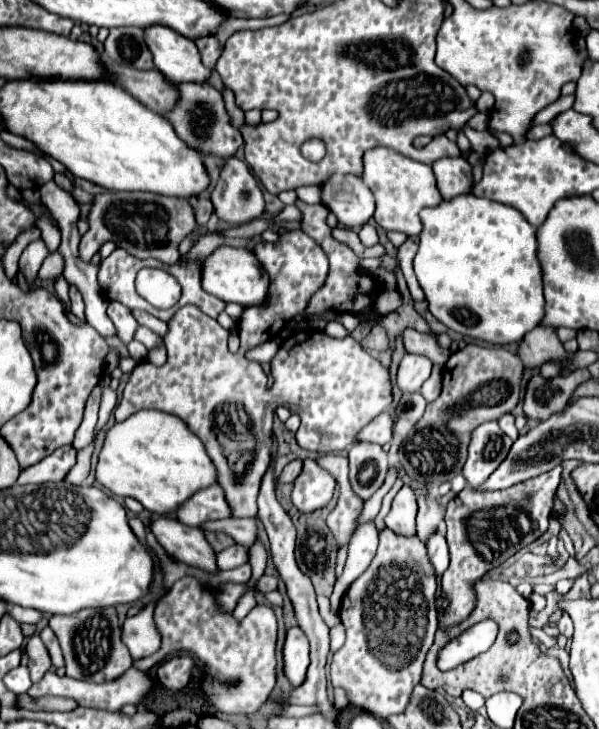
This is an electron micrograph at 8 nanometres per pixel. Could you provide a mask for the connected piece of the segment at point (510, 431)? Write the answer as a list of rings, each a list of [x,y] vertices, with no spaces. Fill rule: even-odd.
[[[506,413],[506,415],[502,415],[502,417],[498,419],[498,423],[500,423],[500,427],[502,427],[502,431],[504,431],[506,435],[510,435],[512,439],[518,439],[518,429],[516,429],[516,425],[514,425],[514,415]]]

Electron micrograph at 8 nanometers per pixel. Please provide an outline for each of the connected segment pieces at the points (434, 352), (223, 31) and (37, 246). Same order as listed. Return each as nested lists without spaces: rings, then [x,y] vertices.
[[[404,329],[402,333],[402,343],[406,347],[408,353],[416,353],[416,355],[426,355],[432,363],[444,365],[446,359],[450,357],[450,351],[440,349],[436,345],[436,337],[434,335],[426,335],[426,333],[418,333],[416,329]]]
[[[280,14],[278,17],[266,17],[266,19],[230,19],[226,21],[224,27],[220,27],[216,33],[216,39],[220,39],[220,43],[226,43],[226,39],[240,31],[240,29],[262,29],[262,27],[268,27],[268,25],[278,25],[282,21],[288,21],[290,15]]]
[[[36,239],[36,241],[32,241],[32,243],[24,249],[24,253],[22,253],[22,257],[20,257],[20,273],[24,275],[30,291],[38,289],[38,285],[36,285],[36,275],[38,275],[38,269],[40,269],[40,265],[42,265],[42,261],[46,259],[46,255],[48,255],[48,249],[46,249],[44,241],[42,241],[42,239]]]

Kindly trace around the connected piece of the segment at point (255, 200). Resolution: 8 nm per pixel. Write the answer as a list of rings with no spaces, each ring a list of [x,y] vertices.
[[[230,157],[210,195],[218,219],[230,225],[246,225],[264,213],[264,197],[248,165]]]

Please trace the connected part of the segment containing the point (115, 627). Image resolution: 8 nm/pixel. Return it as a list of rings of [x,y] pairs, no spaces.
[[[114,607],[82,609],[72,615],[52,615],[48,627],[58,637],[68,677],[102,683],[120,677],[128,667],[132,667],[132,657],[120,641],[120,623]]]

